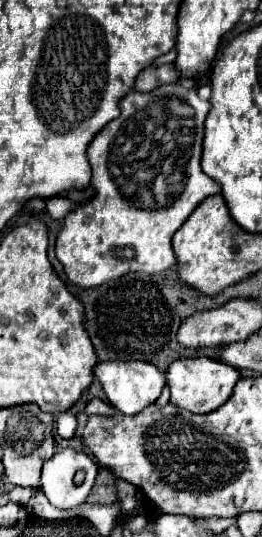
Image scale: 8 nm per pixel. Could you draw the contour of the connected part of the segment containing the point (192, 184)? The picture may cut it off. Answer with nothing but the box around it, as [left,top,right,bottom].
[55,82,221,288]

